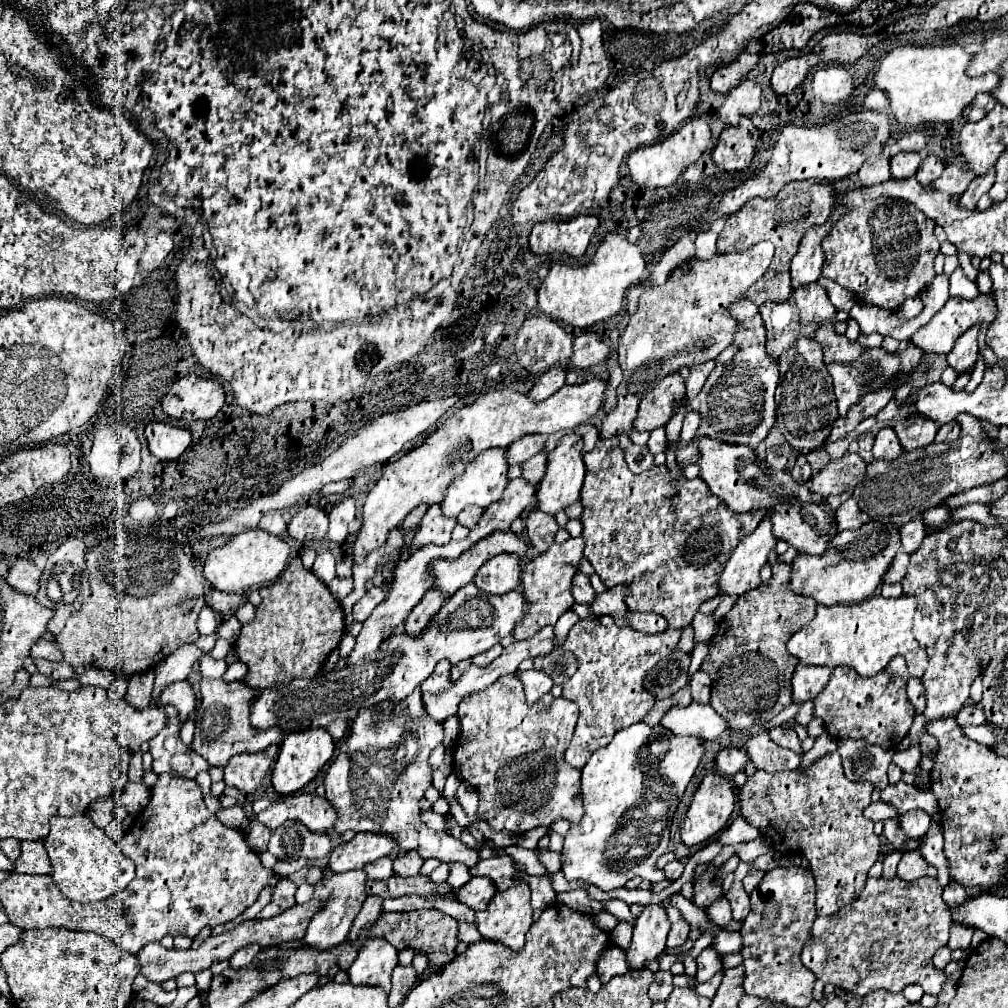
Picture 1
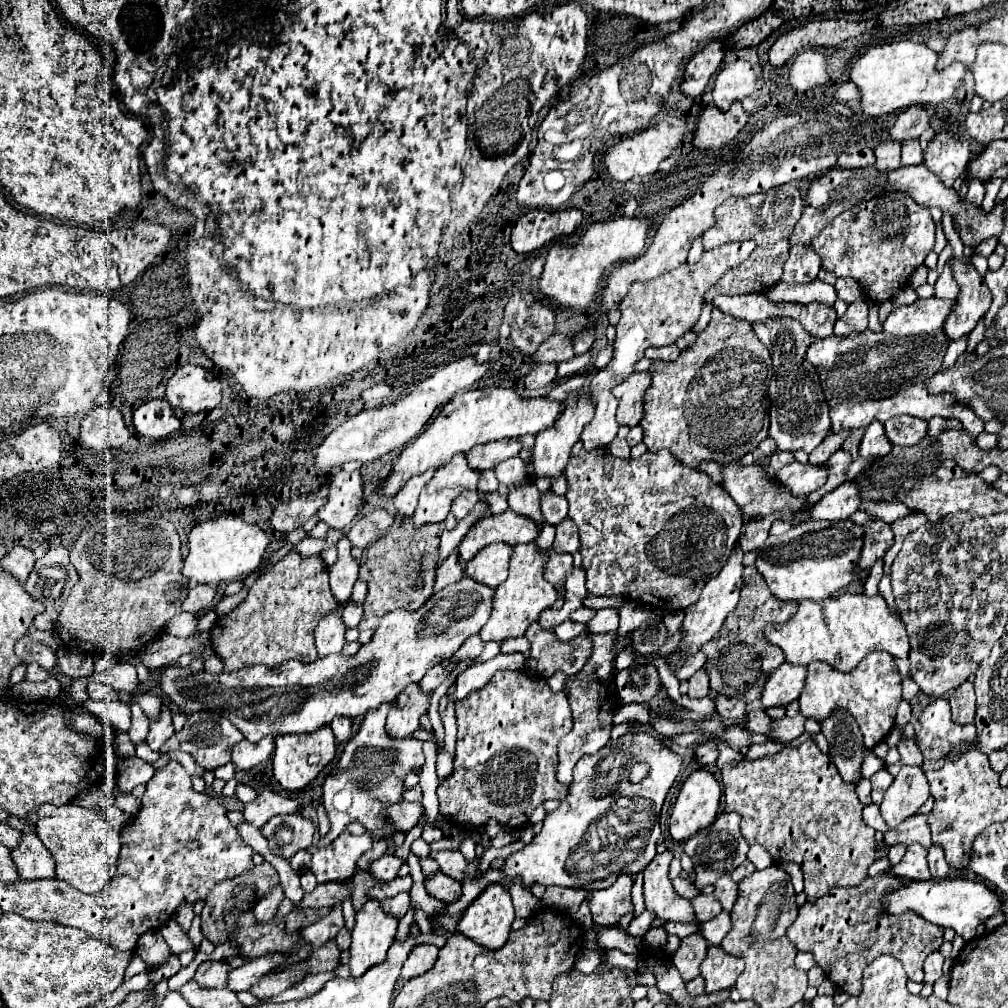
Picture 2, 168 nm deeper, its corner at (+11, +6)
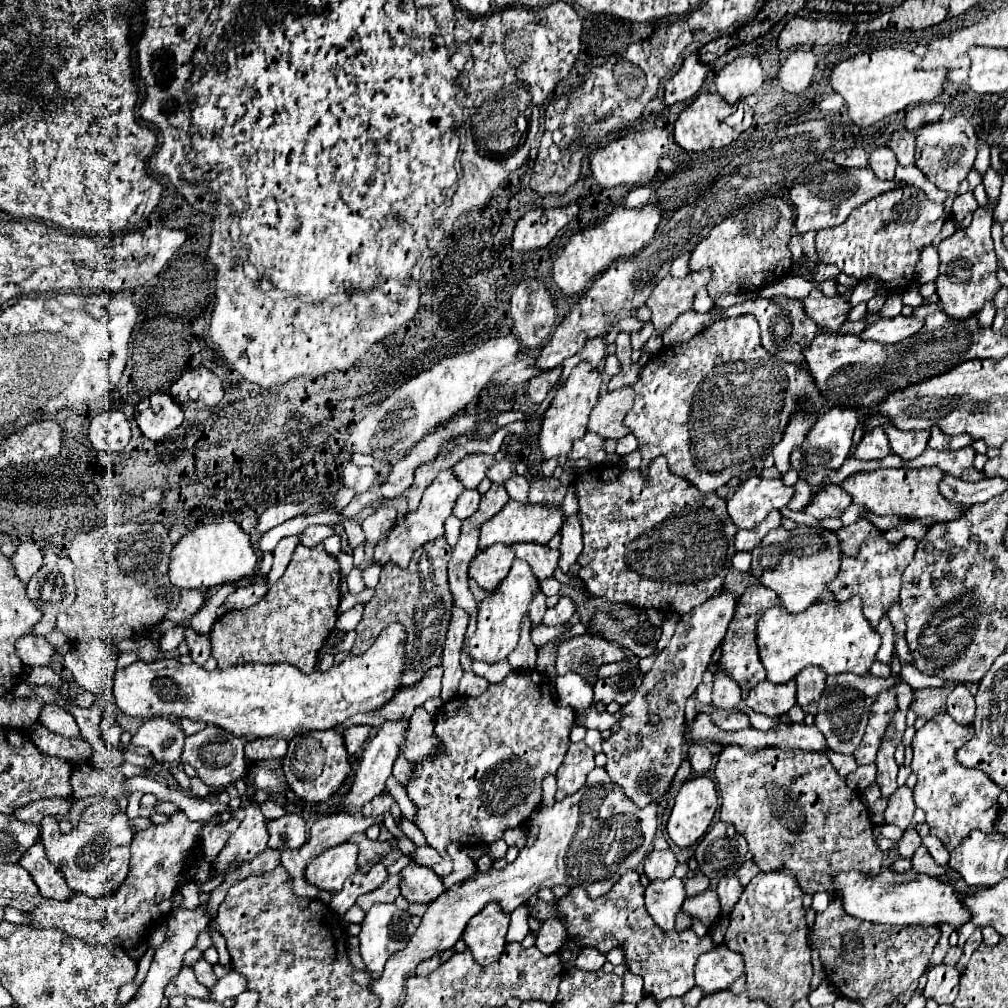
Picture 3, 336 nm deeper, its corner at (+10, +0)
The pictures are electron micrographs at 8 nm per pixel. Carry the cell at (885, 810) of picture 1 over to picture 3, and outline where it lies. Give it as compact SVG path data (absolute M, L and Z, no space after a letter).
M883 825L883 827L879 827L879 833L881 833L883 837L887 837L887 839L893 839L895 845L899 845L899 841L901 841L901 837L903 837L903 829L899 829L899 827L895 827L895 825Z

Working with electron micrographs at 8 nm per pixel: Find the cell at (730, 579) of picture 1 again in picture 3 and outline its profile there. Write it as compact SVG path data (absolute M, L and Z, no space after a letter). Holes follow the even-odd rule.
M723 591L719 597L709 599L701 607L683 615L673 639L655 659L653 669L643 675L643 683L635 691L633 699L621 707L623 715L619 719L619 729L603 741L603 753L607 755L605 769L611 783L621 787L625 797L639 809L661 801L661 797L669 791L669 785L683 761L685 703L701 683L705 669L709 669L711 655L721 645L733 613L735 597ZM649 713L659 715L657 725L649 723Z

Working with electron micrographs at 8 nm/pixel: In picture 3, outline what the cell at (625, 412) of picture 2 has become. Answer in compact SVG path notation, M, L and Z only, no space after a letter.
M621 387L617 391L605 393L599 397L599 403L589 415L587 431L603 437L603 439L621 439L627 435L623 419L633 405L633 389Z

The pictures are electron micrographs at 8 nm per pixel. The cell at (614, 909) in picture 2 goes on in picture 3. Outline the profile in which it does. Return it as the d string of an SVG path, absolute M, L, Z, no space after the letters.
M629 869L619 877L613 889L599 899L589 899L583 887L573 887L567 895L555 897L553 901L539 899L533 905L531 915L539 923L559 919L567 927L567 937L579 939L583 947L595 947L601 953L609 953L613 947L619 947L623 951L623 965L631 973L643 977L643 993L653 997L655 1003L669 997L683 997L695 985L693 967L699 955L713 949L713 939L709 939L709 935L697 937L693 929L659 933L661 927L645 909L643 891L645 887L639 881L639 873Z

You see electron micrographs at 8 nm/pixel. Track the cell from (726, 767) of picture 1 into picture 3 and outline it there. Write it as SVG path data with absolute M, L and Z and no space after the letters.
M693 743L693 745L689 745L689 761L691 761L691 767L693 767L695 773L705 775L709 771L709 767L711 767L713 755L705 745Z

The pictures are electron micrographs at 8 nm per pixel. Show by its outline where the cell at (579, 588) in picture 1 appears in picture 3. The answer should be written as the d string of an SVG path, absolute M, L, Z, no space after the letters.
M517 543L515 555L517 559L525 559L529 563L537 579L551 577L559 561L559 551L553 551L547 545L539 545L539 543Z

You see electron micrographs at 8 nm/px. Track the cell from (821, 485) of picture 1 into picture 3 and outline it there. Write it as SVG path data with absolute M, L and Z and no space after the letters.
M749 477L741 483L731 499L727 513L739 529L751 529L761 523L769 511L785 507L793 497L793 487L785 487L781 479Z

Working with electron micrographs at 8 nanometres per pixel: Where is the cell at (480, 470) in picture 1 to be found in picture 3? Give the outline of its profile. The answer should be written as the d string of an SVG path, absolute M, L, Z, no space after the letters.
M451 469L441 471L441 473L433 479L433 483L425 489L419 509L417 509L415 513L413 513L413 511L407 513L401 521L397 521L395 527L381 539L381 543L375 545L375 555L373 555L375 563L379 563L379 565L395 563L397 567L405 569L405 567L409 565L409 561L411 561L411 555L413 555L419 547L423 547L425 543L429 543L429 541L433 541L433 539L437 539L437 537L443 535L443 523L445 523L445 519L451 515L453 505L455 505L457 497L459 497L463 491L465 491L463 483L453 475Z

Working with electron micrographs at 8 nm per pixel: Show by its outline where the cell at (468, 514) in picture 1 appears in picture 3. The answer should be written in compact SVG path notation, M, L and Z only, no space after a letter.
M477 489L463 491L463 493L459 495L459 499L457 499L457 503L455 503L453 515L459 517L461 521L467 519L467 517L471 517L471 515L477 511L477 507L479 507L479 499L481 499L481 495L479 495Z

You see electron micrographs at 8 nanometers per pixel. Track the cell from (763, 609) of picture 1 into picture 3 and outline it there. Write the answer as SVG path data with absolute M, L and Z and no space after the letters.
M751 585L745 595L737 601L737 609L735 609L735 617L729 625L729 631L721 643L721 667L727 671L727 675L731 675L731 679L735 679L739 683L739 687L743 689L743 693L751 691L753 685L765 681L765 669L761 667L759 655L757 655L757 643L755 643L755 627L759 617L773 605L779 605L781 599L777 597L777 593L773 593L771 589L763 587L763 585Z

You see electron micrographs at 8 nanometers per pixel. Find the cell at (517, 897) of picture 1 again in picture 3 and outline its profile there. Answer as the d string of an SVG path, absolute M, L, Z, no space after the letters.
M489 903L481 915L475 915L463 931L463 941L467 943L473 959L487 967L501 957L505 947L505 935L509 927L509 915L501 911L499 903Z

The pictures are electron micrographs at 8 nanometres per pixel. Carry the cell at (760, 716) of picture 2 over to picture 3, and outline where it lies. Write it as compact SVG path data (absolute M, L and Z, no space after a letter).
M735 709L735 711L713 711L711 717L713 717L713 723L723 731L739 731L739 729L751 727L749 717L745 713L741 713L739 709Z

